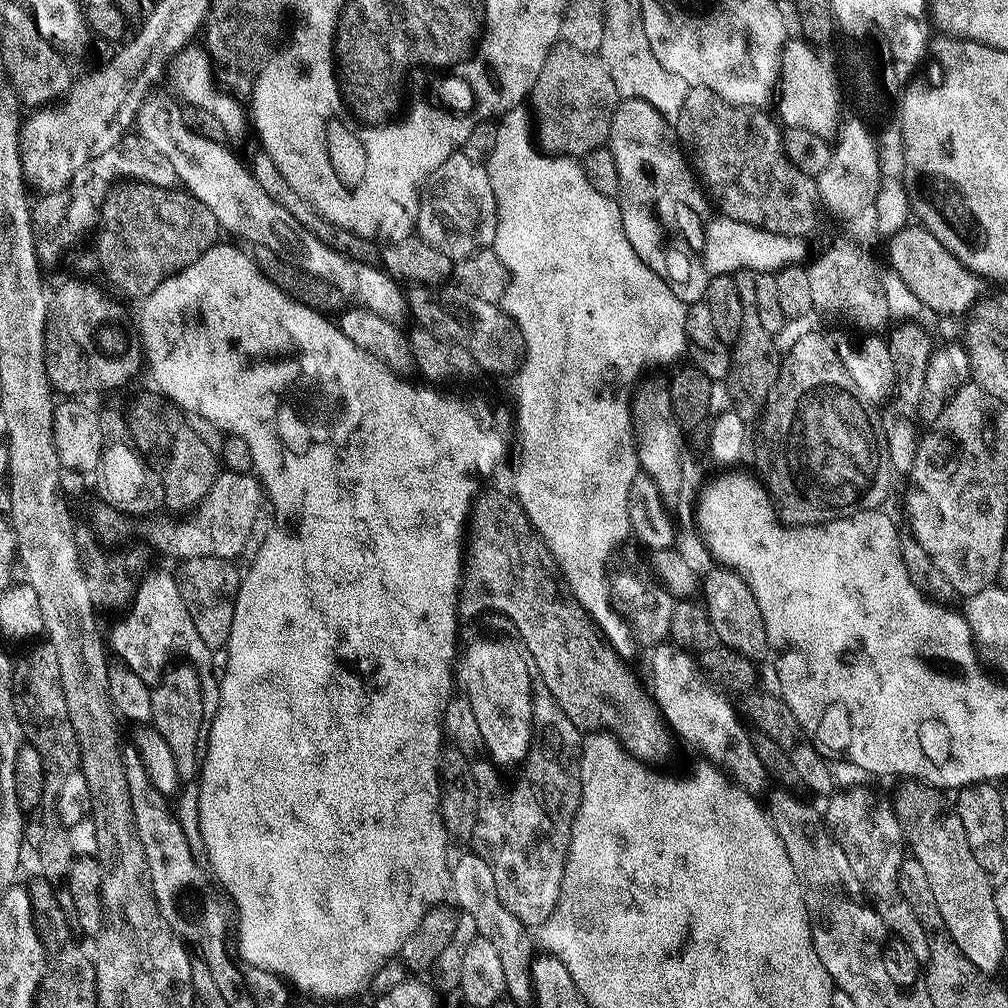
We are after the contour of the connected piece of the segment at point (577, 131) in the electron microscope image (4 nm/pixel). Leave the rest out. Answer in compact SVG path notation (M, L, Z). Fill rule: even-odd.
M563 42L557 43L550 50L530 93L531 103L536 103L540 111L538 136L544 139L543 147L559 150L572 158L583 158L590 150L605 147L616 105L621 99L603 60L591 52L574 50L574 46Z

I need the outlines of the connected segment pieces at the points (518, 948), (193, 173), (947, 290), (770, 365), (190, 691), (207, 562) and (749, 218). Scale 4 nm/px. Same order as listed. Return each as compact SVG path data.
M468 850L465 856L451 861L452 887L451 899L456 899L460 912L468 912L474 918L474 926L479 935L485 936L498 950L498 958L502 961L502 971L506 977L507 997L518 1006L531 1005L534 1000L532 990L532 962L534 951L534 936L525 924L518 922L506 906L502 906L502 898L498 898L498 886L494 886L494 870L484 859Z
M151 106L141 108L138 117L138 132L146 138L151 146L156 146L159 153L164 154L170 160L174 174L177 175L179 183L183 185L188 195L193 196L198 202L202 202L202 206L206 206L206 210L210 210L210 214L214 214L216 223L225 233L233 232L234 235L249 240L256 248L269 248L291 258L312 276L330 282L344 297L349 301L352 300L353 305L366 308L375 314L382 314L382 318L396 322L401 319L400 315L408 312L405 291L402 288L400 290L401 283L395 275L375 263L358 262L354 258L350 258L348 253L330 250L330 246L326 246L326 242L318 242L318 238L314 238L314 234L310 234L310 230L306 230L306 226L302 226L302 222L298 222L298 218L294 218L294 214L290 214L290 210L286 210L286 206L278 206L278 202L274 202L274 198L270 198L270 194L266 194L266 190L262 190L262 186L258 186L251 167L245 161L243 164L228 149L228 146L210 142L191 132L186 126L183 111L179 107L177 109L151 108Z
M909 226L894 235L890 244L893 271L899 273L908 288L916 289L918 298L931 313L960 316L972 303L973 307L981 299L981 277L967 268L946 246L942 246L942 242L938 242L930 230L923 226Z
M737 268L734 275L738 286L738 298L742 298L744 313L742 314L742 334L738 334L738 338L730 346L732 361L726 387L732 395L731 407L745 422L751 422L752 419L755 421L764 411L764 404L778 378L782 356L775 348L773 336L766 330L762 330L762 322L758 319L758 310L754 306L754 282L757 273L751 268Z
M180 662L161 675L152 688L152 724L154 731L166 738L166 746L174 754L181 781L192 782L197 779L202 759L202 733L206 728L204 714L204 695L200 676L187 662Z
M209 556L184 560L181 565L178 583L182 602L186 602L186 610L198 634L202 634L202 642L206 642L211 649L225 647L230 638L230 626L234 622L234 602L240 589L241 569L236 569L233 561Z
M706 86L689 87L686 102L682 102L682 114L678 114L674 122L674 136L707 195L713 201L720 200L719 211L723 215L767 232L805 234L816 224L818 184L813 177L802 174L794 162L790 162L784 153L781 125L769 116L759 112L756 106L726 102L716 96L714 90L706 90Z

